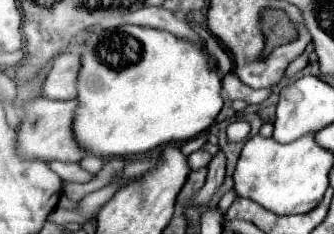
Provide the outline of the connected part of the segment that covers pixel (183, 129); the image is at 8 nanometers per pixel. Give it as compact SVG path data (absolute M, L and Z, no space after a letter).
M121 25L115 29L91 29L85 33L85 47L81 53L81 69L79 69L79 77L77 77L77 109L73 113L73 137L77 141L77 145L81 149L85 149L91 155L97 157L121 157L121 155L137 155L137 153L147 153L155 147L167 145L167 143L181 143L181 141L189 141L193 137L197 137L199 133L203 133L205 129L211 127L211 123L215 121L219 109L223 107L221 101L221 79L217 73L213 73L209 69L207 57L203 55L203 51L183 39L175 39L171 33L167 31L159 31L159 29L149 29L149 27L139 27L139 25Z

